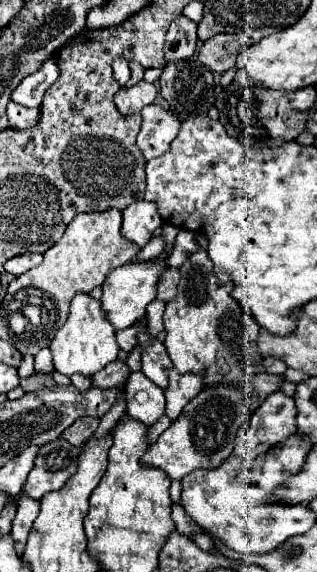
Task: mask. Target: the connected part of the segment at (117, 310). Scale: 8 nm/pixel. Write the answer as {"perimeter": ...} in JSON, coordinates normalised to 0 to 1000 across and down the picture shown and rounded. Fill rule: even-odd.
{"perimeter":[[[517,390],[511,393],[511,414],[524,421],[524,439],[511,442],[505,453],[486,449],[486,453],[461,453],[461,456],[435,456],[435,460],[410,460],[410,463],[397,460],[397,463],[366,467],[366,470],[353,470],[341,477],[341,484],[334,484],[334,491],[322,498],[328,512],[322,512],[315,526],[322,526],[328,544],[341,547],[341,558],[360,568],[360,575],[397,575],[397,572],[423,568],[429,561],[442,561],[461,551],[461,533],[473,526],[486,526],[492,498],[498,498],[517,470],[530,470],[530,460],[524,460],[530,446],[536,446],[530,439],[549,432],[555,411],[562,411],[562,400],[549,393],[536,393],[536,390]]]}

